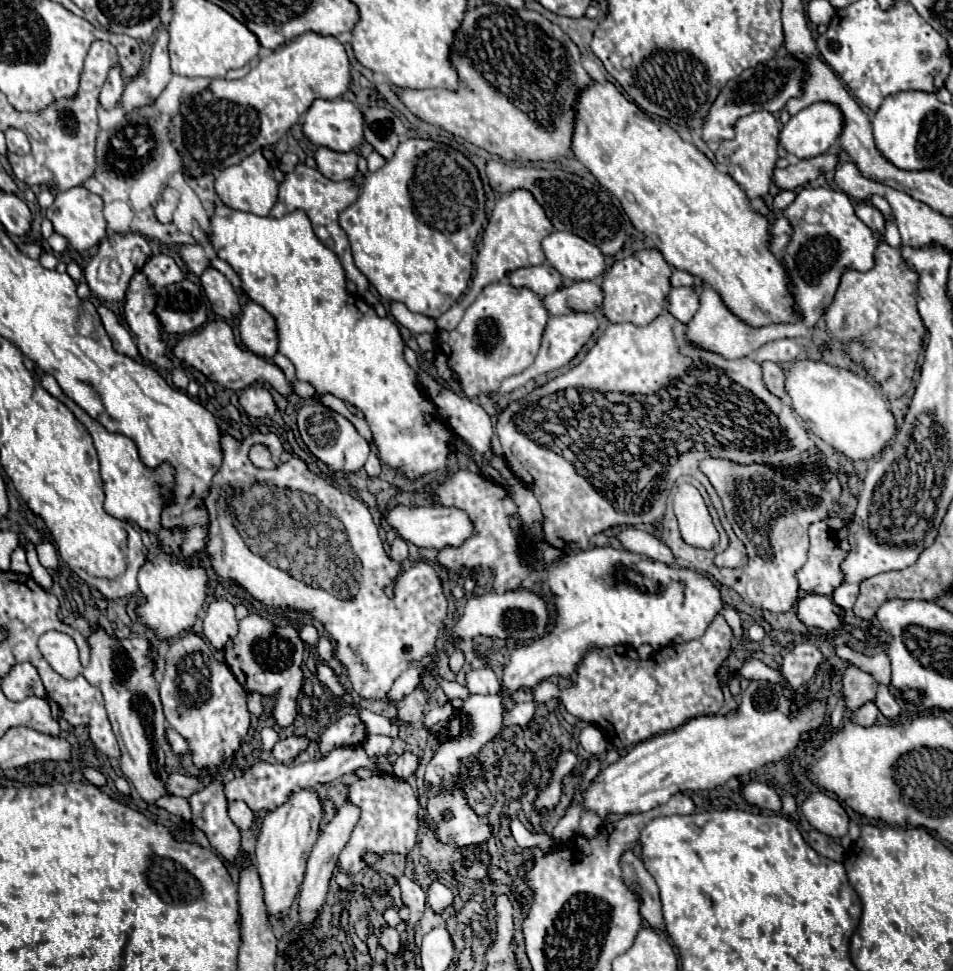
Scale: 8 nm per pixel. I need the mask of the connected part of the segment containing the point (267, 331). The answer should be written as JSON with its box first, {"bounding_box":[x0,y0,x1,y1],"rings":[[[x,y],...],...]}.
{"bounding_box":[240,302,278,358],"rings":[[[246,302],[242,316],[240,316],[240,338],[244,346],[262,356],[272,358],[278,350],[278,336],[274,318],[256,302]]]}

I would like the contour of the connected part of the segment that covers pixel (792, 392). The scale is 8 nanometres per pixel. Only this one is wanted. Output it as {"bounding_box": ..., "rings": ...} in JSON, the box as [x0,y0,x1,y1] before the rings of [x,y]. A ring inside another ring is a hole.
{"bounding_box":[784,360,896,460],"rings":[[[794,360],[786,370],[784,388],[792,400],[792,410],[804,420],[804,424],[852,460],[878,456],[880,450],[894,438],[896,422],[886,406],[886,400],[878,388],[860,374],[820,360]]]}

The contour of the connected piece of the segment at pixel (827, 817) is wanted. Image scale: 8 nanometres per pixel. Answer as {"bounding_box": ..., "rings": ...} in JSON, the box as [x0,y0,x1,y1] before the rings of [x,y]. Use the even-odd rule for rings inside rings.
{"bounding_box":[802,792,850,838],"rings":[[[822,792],[812,794],[802,804],[802,812],[816,830],[820,830],[822,834],[830,838],[842,838],[848,834],[848,824],[850,824],[848,812],[842,808],[838,800]]]}

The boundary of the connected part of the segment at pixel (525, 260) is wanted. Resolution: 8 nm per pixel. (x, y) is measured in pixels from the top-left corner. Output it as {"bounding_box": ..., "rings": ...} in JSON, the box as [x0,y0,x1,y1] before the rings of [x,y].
{"bounding_box":[470,190,554,296],"rings":[[[514,190],[498,198],[494,212],[490,216],[488,228],[484,230],[484,236],[482,236],[482,248],[476,258],[478,280],[476,278],[472,280],[470,294],[476,296],[484,286],[504,280],[508,274],[512,274],[518,268],[544,264],[546,256],[542,250],[542,240],[552,232],[554,232],[552,222],[548,220],[542,206],[534,200],[534,196],[528,190]]]}

